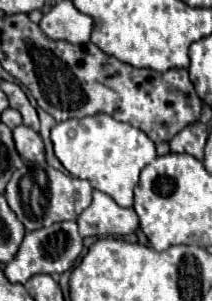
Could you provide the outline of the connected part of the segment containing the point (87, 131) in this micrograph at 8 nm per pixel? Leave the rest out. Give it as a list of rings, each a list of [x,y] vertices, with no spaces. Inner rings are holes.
[[[105,113],[85,119],[67,119],[51,129],[51,141],[61,165],[77,179],[87,179],[97,191],[107,193],[117,205],[133,207],[133,187],[139,173],[155,157],[155,143],[131,123],[115,121]]]

